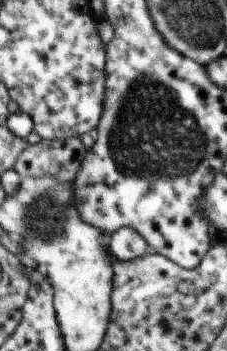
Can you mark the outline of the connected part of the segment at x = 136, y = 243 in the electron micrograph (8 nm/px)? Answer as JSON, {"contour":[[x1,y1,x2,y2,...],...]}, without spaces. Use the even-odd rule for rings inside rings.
{"contour":[[121,227,110,234,111,242,108,248,110,254,118,260,131,260,150,253,147,241,139,236,133,228]]}

